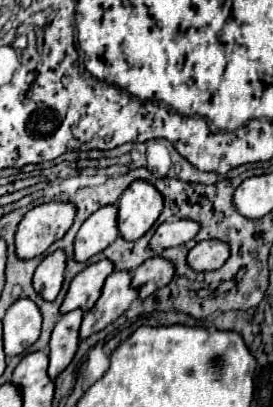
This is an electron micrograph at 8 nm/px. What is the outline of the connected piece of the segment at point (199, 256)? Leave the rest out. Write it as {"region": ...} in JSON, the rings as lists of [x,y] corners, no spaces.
{"region":[[[208,239],[208,241],[200,241],[196,247],[192,247],[188,251],[186,261],[188,261],[190,269],[194,269],[194,271],[214,271],[214,269],[220,269],[228,257],[230,257],[228,243]]]}

